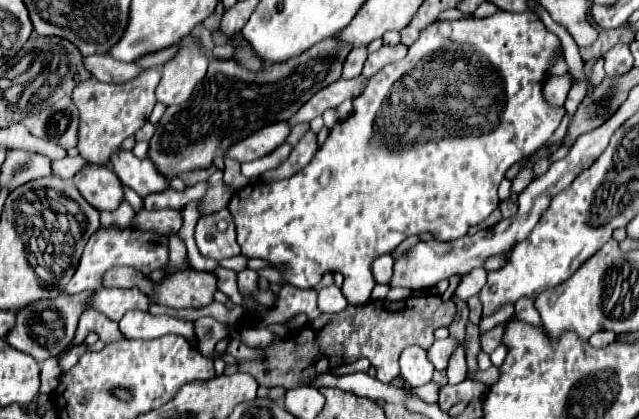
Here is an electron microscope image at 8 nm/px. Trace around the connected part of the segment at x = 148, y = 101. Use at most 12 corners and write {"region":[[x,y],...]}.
{"region":[[159,73],[80,82],[79,155],[107,163],[155,105]]}

